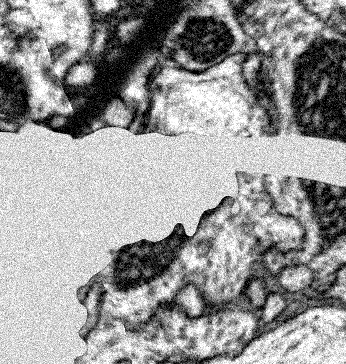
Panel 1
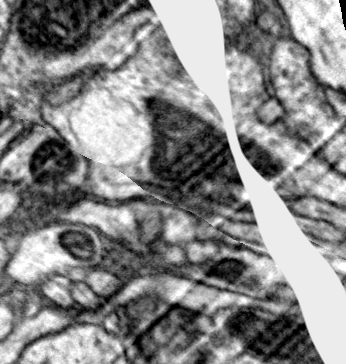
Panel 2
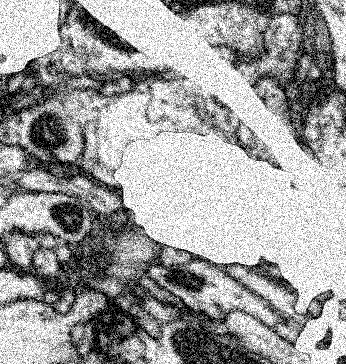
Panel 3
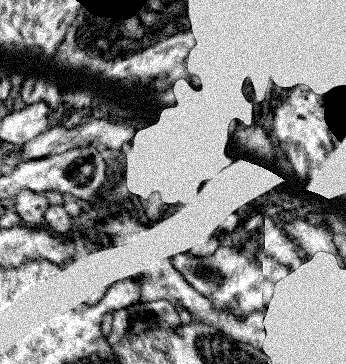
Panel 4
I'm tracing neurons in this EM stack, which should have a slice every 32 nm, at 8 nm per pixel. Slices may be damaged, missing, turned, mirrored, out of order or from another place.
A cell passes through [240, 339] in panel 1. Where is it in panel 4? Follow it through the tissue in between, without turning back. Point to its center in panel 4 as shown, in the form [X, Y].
[304, 120]

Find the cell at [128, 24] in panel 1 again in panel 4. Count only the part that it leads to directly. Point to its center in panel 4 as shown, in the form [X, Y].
[31, 205]

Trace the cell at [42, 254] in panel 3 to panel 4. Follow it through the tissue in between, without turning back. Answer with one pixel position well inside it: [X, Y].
[59, 220]

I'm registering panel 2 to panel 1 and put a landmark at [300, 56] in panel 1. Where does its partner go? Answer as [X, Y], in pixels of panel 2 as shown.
[39, 58]

